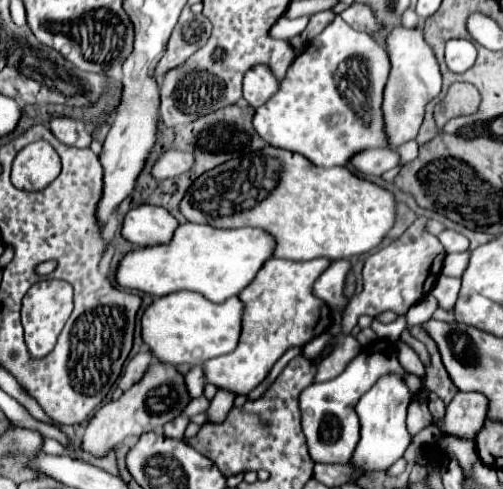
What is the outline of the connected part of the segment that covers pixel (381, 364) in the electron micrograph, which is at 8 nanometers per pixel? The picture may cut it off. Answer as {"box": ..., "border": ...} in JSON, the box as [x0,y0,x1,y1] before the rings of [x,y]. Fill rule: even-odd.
{"box":[300,341,404,463],"border":[[[378,341],[374,347],[362,351],[356,359],[348,363],[344,373],[326,383],[314,383],[306,387],[300,395],[300,415],[302,431],[308,441],[310,457],[316,463],[348,463],[354,447],[360,439],[360,423],[355,411],[358,399],[380,379],[380,375],[398,373],[404,377],[404,369],[396,359],[394,345],[388,341]]]}

